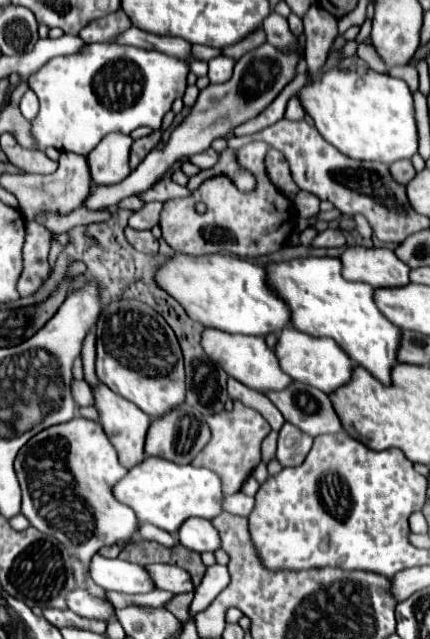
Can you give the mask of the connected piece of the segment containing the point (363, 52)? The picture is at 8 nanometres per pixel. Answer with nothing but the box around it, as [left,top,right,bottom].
[357,43,387,73]

